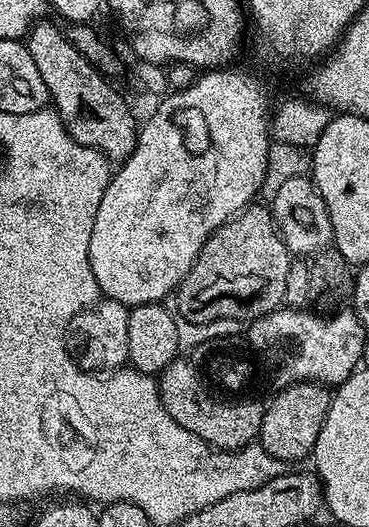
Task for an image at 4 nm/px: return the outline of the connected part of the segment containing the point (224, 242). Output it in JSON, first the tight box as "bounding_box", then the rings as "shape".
{"bounding_box":[176,205,292,323],"shape":[[[251,205],[245,211],[238,212],[229,223],[216,229],[208,242],[202,246],[200,257],[196,257],[192,269],[182,278],[182,284],[176,292],[176,311],[179,316],[198,323],[220,321],[222,318],[253,321],[279,310],[285,304],[292,256],[284,245],[282,234],[274,224],[271,208],[258,206]]]}

